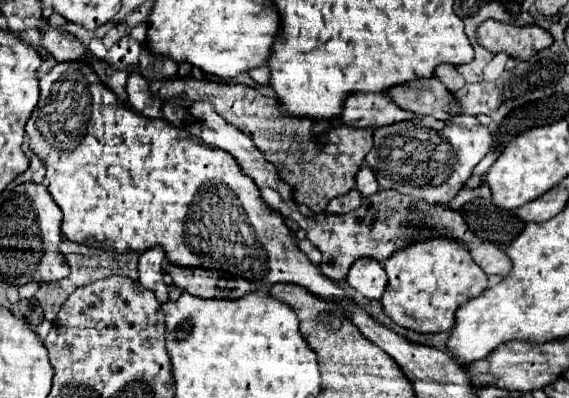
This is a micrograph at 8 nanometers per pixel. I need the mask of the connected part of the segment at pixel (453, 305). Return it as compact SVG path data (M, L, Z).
M430 239L396 251L384 263L388 287L380 297L384 313L400 327L416 333L450 331L456 309L480 295L486 285L486 273L472 261L462 243L450 239Z

